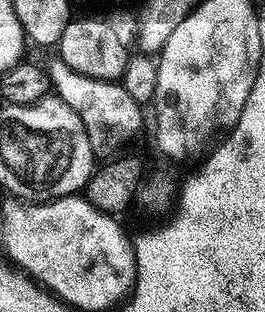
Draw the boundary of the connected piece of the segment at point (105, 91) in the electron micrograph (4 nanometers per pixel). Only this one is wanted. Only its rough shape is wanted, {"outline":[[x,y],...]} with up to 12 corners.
{"outline":[[51,60],[51,89],[80,114],[95,157],[137,134],[143,105],[121,83]]}

